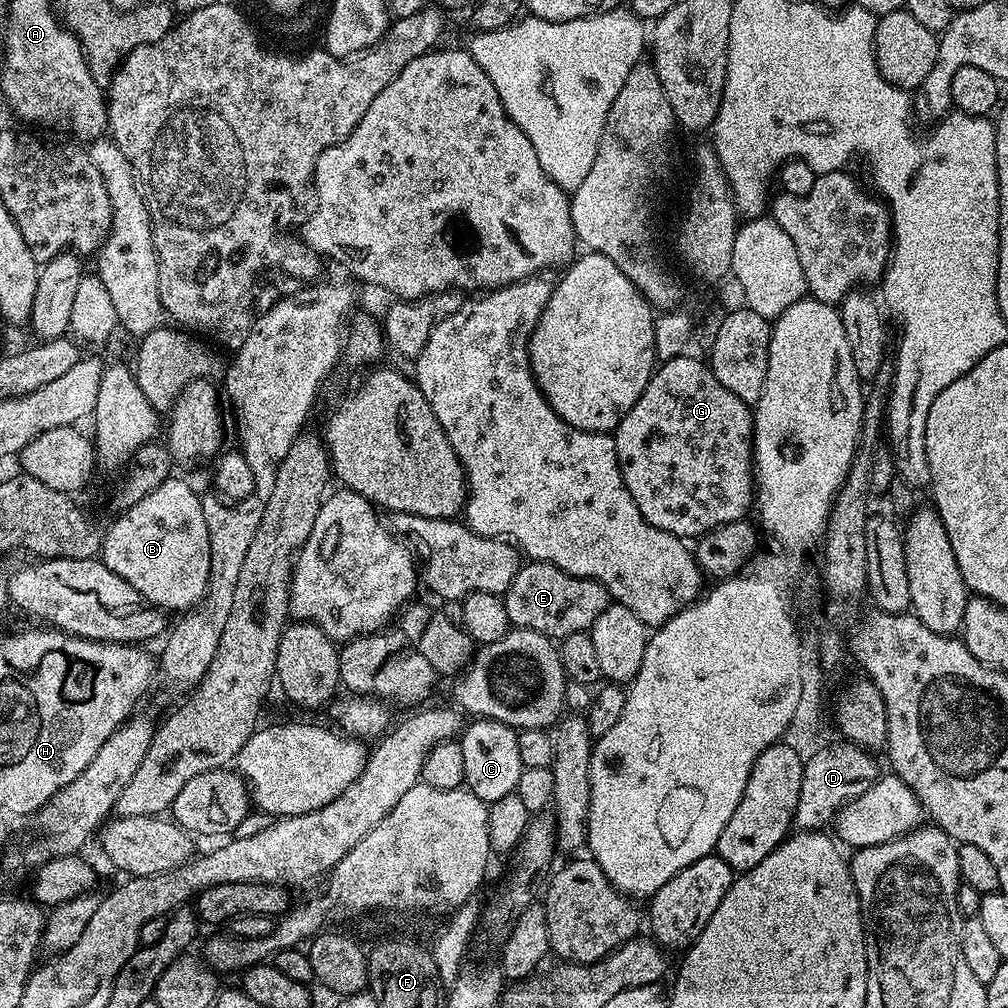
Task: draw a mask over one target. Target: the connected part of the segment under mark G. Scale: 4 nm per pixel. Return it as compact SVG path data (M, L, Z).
M692 354L675 356L663 361L653 371L650 382L646 390L634 402L630 411L626 412L620 419L620 424L614 429L614 439L616 441L616 457L620 463L620 473L626 482L626 490L630 490L630 498L634 498L634 506L642 510L642 518L650 522L650 526L658 526L658 530L666 530L670 534L681 538L699 538L705 536L710 530L714 530L723 524L729 524L735 520L743 520L749 514L754 504L754 465L752 462L752 433L754 431L753 409L738 394L730 394L718 378L714 378L711 367L700 360L695 360Z

